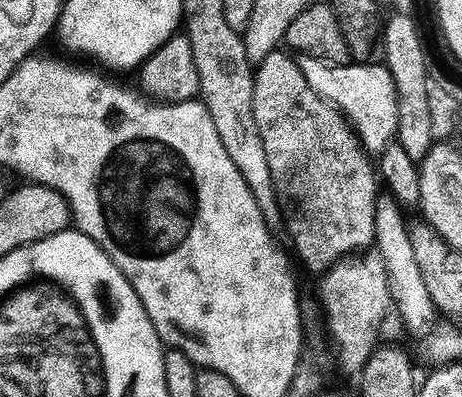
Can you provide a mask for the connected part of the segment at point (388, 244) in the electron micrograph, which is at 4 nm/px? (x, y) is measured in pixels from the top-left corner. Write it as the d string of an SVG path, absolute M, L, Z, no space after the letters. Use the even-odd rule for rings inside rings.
M389 193L379 194L374 206L374 241L378 255L386 266L386 276L390 282L393 302L396 311L406 318L408 327L412 331L431 330L436 308L432 297L428 297L428 289L424 285L424 277L420 277L420 265L416 265L416 256L412 254L412 241L408 219L405 219L404 208L398 203L396 197Z

